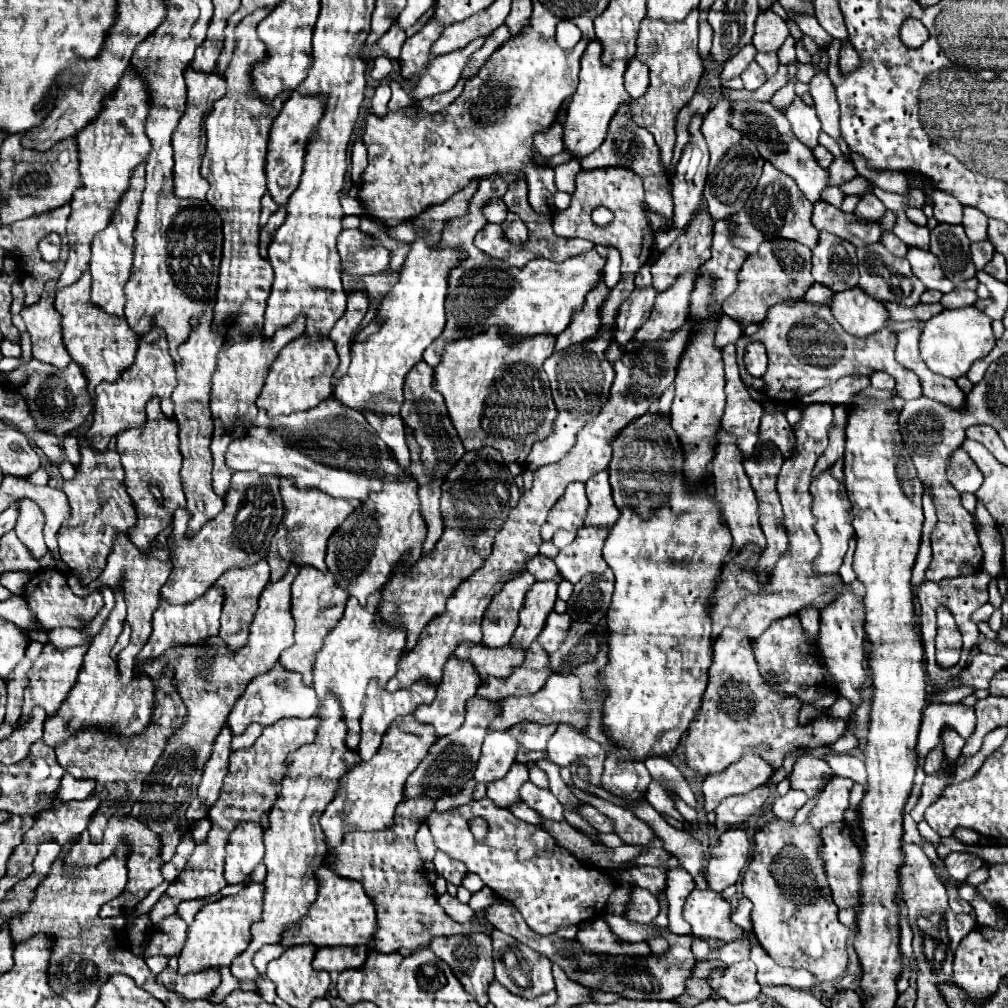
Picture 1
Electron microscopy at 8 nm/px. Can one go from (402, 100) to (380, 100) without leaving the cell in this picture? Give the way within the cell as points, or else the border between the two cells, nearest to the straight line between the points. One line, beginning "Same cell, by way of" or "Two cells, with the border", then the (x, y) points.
Two cells, with the border (386, 82), (390, 85), (391, 88), (391, 98), (388, 102), (387, 109)

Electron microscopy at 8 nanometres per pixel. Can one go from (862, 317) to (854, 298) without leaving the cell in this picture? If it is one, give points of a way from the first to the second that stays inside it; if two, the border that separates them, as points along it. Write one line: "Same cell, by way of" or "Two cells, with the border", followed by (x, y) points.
Same cell, by way of (855, 309)

